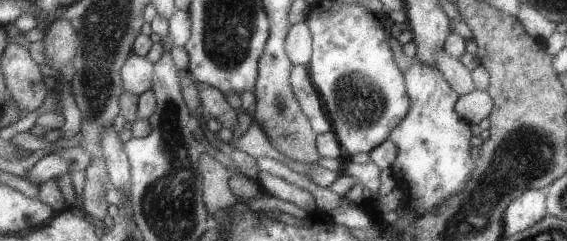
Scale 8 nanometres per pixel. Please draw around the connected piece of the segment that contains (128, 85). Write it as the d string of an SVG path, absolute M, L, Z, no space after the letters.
M132 55L121 70L125 91L141 96L152 90L153 74L155 74L155 66L149 58Z

